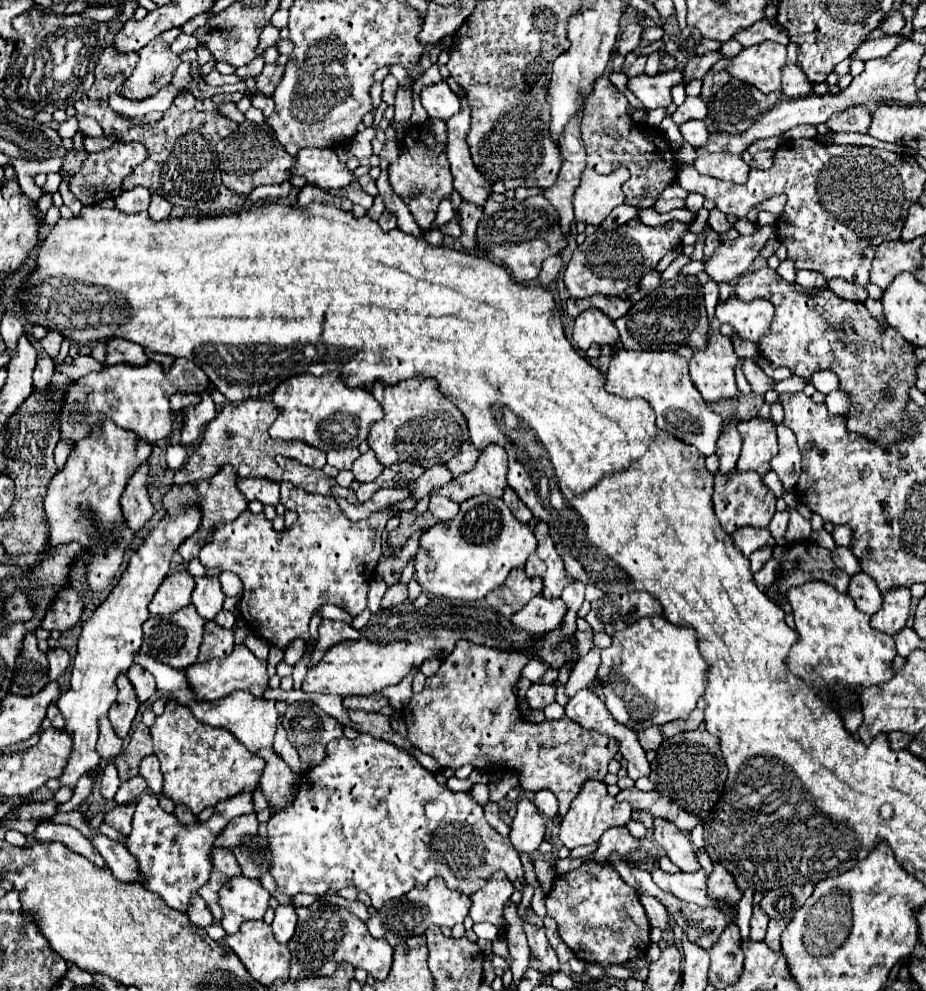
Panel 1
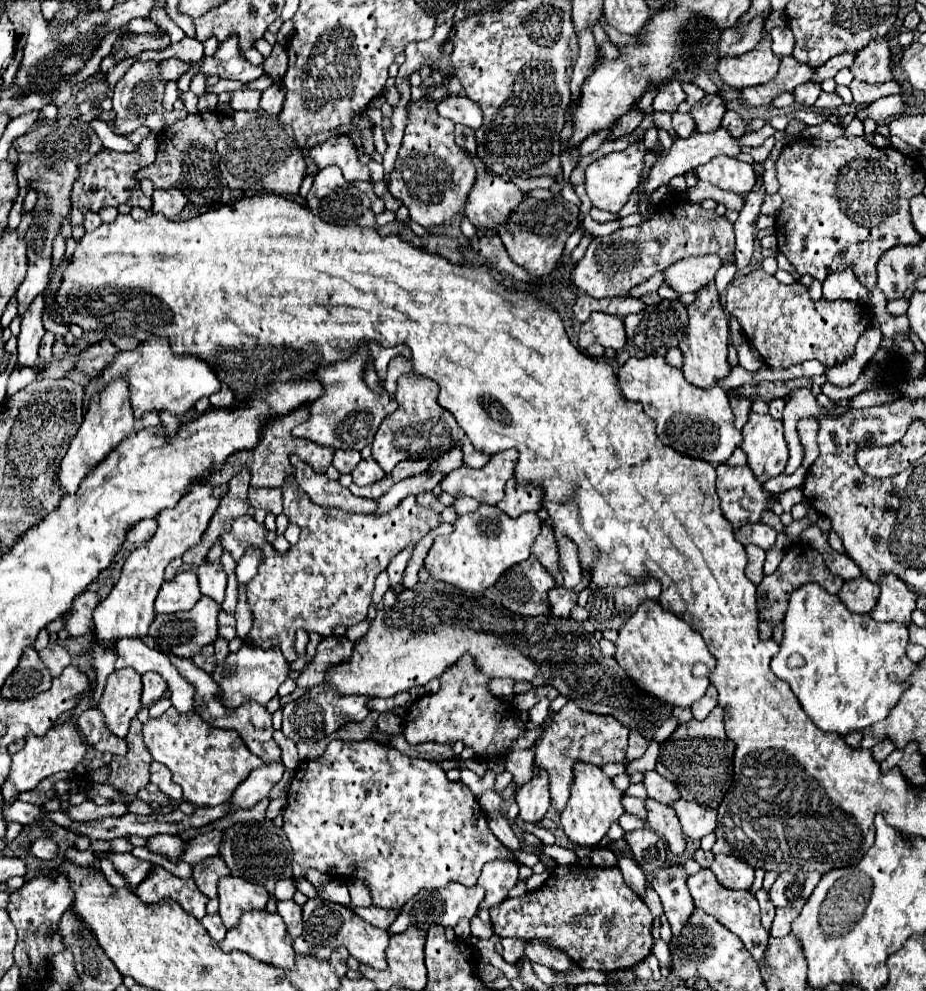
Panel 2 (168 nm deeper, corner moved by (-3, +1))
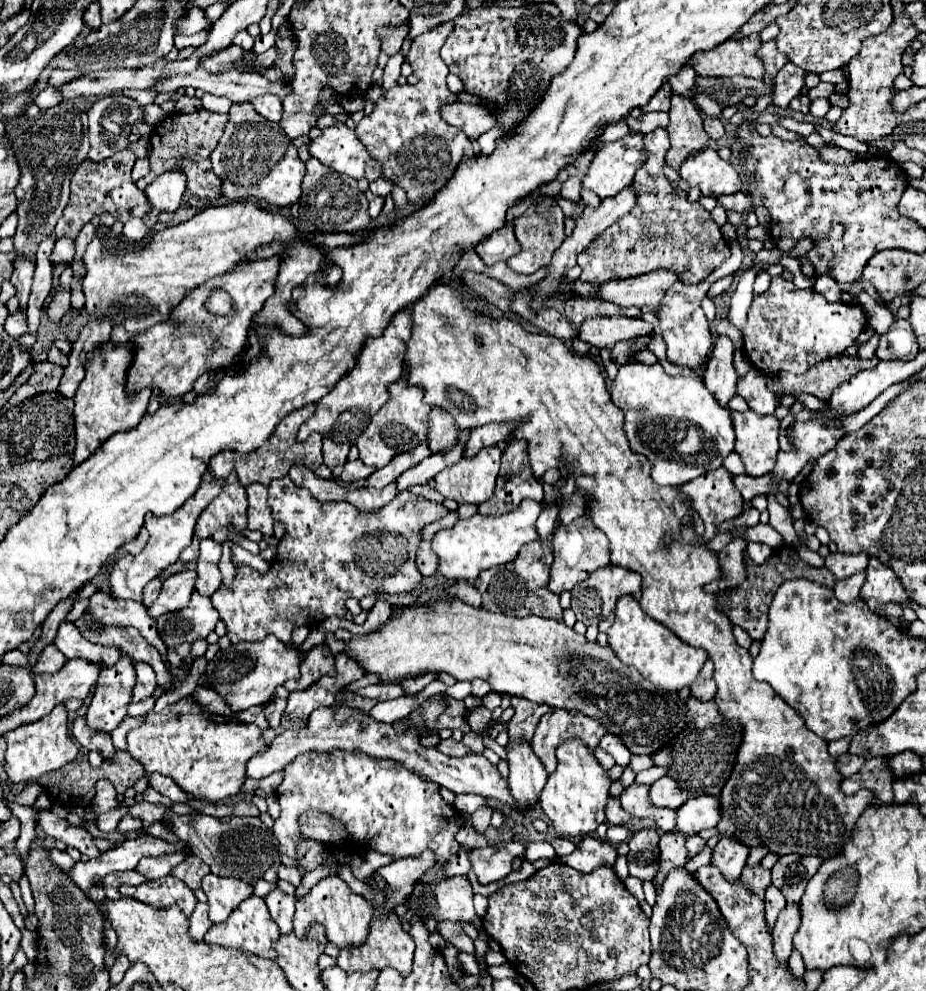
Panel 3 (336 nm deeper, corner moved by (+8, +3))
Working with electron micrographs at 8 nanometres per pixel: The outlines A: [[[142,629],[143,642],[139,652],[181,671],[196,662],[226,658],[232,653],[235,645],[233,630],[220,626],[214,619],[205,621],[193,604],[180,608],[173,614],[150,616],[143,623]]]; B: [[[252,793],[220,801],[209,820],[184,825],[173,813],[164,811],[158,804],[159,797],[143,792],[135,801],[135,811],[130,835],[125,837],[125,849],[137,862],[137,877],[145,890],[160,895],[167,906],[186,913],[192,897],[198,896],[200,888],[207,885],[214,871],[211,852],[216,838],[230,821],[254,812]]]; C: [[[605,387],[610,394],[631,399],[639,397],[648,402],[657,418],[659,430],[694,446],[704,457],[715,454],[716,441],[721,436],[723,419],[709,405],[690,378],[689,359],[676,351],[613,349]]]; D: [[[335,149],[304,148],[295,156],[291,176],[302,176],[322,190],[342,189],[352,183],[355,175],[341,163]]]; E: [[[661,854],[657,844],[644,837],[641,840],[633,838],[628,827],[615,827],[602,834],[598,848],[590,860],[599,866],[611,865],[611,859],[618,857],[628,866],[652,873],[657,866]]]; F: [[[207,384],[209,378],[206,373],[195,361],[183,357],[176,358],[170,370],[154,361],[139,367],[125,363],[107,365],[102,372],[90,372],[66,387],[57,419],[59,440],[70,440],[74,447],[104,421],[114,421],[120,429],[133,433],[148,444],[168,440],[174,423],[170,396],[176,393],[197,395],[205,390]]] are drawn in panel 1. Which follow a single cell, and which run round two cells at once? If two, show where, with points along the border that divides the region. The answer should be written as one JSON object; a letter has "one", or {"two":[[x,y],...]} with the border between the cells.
{"A":{"two":[[206,621],[203,626],[202,639],[198,646],[197,661]]},"B":"one","C":"one","D":"one","E":"one","F":"one"}

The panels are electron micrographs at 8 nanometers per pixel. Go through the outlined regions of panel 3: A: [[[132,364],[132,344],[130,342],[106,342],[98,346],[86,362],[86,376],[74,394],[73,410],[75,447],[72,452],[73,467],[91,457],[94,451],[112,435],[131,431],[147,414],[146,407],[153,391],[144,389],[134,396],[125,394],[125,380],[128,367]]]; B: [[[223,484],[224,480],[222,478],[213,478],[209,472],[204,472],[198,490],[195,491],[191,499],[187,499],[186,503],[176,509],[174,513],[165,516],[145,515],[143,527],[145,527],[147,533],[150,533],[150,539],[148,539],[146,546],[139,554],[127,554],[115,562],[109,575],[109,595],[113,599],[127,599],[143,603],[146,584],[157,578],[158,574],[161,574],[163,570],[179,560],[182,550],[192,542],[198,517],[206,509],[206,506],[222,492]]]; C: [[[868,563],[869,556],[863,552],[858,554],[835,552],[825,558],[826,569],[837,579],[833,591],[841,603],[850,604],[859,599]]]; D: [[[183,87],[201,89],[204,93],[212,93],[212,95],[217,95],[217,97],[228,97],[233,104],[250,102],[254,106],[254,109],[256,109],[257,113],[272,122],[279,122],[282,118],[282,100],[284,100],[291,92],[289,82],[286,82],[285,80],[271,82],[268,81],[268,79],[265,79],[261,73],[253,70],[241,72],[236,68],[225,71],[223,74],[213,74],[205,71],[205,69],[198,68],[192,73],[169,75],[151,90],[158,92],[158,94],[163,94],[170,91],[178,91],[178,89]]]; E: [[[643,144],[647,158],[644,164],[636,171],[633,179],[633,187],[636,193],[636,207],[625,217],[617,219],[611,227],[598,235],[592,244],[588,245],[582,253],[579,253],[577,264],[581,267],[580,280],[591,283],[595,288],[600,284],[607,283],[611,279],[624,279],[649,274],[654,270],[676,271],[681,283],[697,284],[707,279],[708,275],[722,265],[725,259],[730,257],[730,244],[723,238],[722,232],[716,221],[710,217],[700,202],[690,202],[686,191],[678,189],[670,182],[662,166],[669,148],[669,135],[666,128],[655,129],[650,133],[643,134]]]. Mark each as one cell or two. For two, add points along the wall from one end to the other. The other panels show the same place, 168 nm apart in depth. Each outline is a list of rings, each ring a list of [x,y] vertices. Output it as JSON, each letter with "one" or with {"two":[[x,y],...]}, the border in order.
{"A":"one","B":"one","C":{"two":[[864,571],[861,570],[846,578],[837,580]]},"D":{"two":[[281,100],[272,92],[266,92],[254,96],[250,101]]},"E":"one"}

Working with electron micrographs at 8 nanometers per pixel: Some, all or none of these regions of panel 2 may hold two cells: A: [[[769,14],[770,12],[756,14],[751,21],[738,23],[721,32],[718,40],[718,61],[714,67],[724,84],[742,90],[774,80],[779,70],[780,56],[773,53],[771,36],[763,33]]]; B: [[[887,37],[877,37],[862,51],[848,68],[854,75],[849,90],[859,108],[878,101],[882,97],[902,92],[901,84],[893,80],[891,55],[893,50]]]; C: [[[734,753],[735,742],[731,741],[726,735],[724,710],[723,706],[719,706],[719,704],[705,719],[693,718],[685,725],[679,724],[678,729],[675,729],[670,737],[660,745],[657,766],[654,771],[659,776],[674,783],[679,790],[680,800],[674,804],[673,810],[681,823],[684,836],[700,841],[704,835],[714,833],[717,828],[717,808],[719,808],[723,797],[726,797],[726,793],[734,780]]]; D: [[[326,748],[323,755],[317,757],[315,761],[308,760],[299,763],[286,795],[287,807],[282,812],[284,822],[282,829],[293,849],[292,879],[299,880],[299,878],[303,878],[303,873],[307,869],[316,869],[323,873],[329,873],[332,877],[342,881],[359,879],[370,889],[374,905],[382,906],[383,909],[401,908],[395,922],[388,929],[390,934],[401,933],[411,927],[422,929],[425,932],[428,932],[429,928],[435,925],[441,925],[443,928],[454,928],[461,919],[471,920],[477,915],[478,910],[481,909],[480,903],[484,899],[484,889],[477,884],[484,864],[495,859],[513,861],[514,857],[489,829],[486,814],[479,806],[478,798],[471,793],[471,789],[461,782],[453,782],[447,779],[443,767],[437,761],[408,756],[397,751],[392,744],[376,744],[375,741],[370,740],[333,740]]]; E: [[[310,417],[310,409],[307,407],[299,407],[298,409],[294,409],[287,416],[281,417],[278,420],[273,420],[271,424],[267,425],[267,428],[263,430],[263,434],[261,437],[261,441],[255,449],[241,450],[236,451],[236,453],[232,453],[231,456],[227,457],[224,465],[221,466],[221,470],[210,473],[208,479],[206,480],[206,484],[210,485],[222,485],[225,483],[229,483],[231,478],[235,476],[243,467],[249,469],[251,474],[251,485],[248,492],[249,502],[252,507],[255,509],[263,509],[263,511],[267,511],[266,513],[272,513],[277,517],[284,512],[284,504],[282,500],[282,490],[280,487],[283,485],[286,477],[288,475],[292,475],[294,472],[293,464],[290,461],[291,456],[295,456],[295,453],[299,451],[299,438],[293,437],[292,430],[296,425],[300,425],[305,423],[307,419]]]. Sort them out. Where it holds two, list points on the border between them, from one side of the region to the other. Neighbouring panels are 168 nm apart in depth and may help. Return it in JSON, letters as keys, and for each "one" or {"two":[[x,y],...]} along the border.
{"A":{"two":[[764,35],[750,50],[740,55],[723,55],[718,58]]},"B":{"two":[[854,79],[857,78],[863,83],[881,83],[886,80],[892,80]]},"C":{"two":[[680,798],[694,800],[700,804],[716,808]]},"D":{"two":[[476,884],[467,886],[452,881],[443,887],[423,889],[401,908]]},"E":{"two":[[250,487],[265,487],[279,488]]}}

